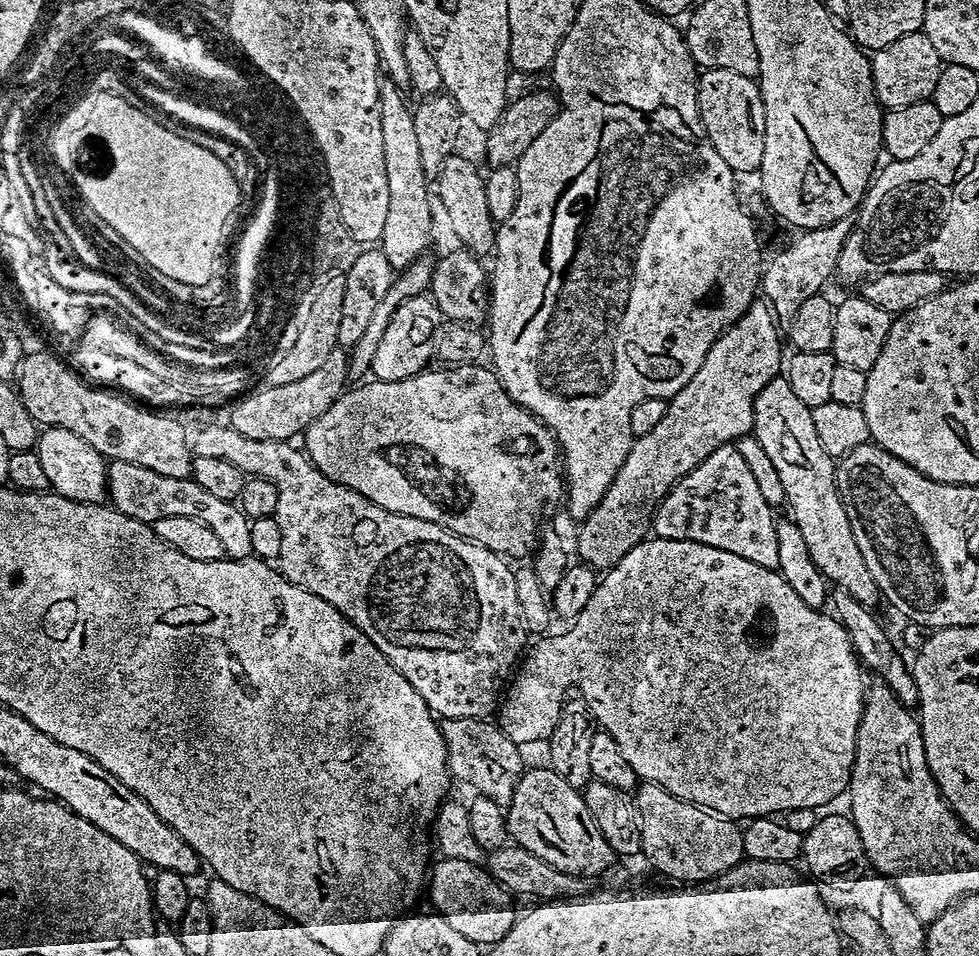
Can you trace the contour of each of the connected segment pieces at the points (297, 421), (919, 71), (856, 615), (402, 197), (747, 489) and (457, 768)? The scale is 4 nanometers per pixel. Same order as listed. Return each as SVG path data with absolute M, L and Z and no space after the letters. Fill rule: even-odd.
M337 346L330 350L330 354L326 354L326 358L322 358L322 366L306 374L306 378L298 378L298 382L286 382L286 386L264 386L261 392L253 396L245 395L235 405L237 408L230 417L232 428L238 430L238 434L246 434L246 438L291 441L299 437L319 416L326 414L326 410L330 410L332 403L345 391L350 380L348 363L349 353Z
M921 30L911 32L898 42L890 42L890 46L882 46L871 53L872 92L885 109L901 108L919 100L931 97L934 86L938 86L938 74L942 61L938 50L930 38Z
M835 587L830 594L830 602L836 618L847 630L848 637L855 647L857 656L861 663L867 668L871 668L879 675L877 676L895 694L904 709L915 711L919 707L920 691L918 690L916 677L911 672L908 662L898 652L895 644L882 628L877 618L871 613L872 610L864 605L852 594L847 593L842 587Z
M387 78L379 81L378 114L382 128L382 155L386 158L386 183L390 185L390 210L378 241L393 270L403 270L419 259L432 230L432 204L428 201L429 179L422 170L418 138L414 131L413 109L404 101L401 85Z
M735 446L715 448L661 498L650 528L661 540L689 540L730 550L763 568L778 569L777 517Z
M488 718L444 720L440 724L440 732L444 736L449 773L455 779L457 776L462 783L469 784L473 793L490 798L501 806L507 806L514 798L516 784L526 768L526 763L520 757L521 745L506 738L499 723Z

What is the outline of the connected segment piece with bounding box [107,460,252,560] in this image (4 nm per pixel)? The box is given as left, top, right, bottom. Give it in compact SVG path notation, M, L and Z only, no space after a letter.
M113 460L108 464L107 499L117 512L143 524L152 525L158 522L158 518L198 518L198 522L204 522L222 542L222 550L227 559L246 560L252 556L252 521L240 509L239 503L207 493L194 479L166 478L166 474L154 474L154 470L146 470L146 466L134 466L130 462Z

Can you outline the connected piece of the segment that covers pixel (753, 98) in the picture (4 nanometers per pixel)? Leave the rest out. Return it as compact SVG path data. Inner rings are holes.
M709 68L701 71L696 81L696 105L704 135L714 150L718 150L722 162L737 174L755 173L766 150L766 118L759 83L742 74L734 74L734 70Z

